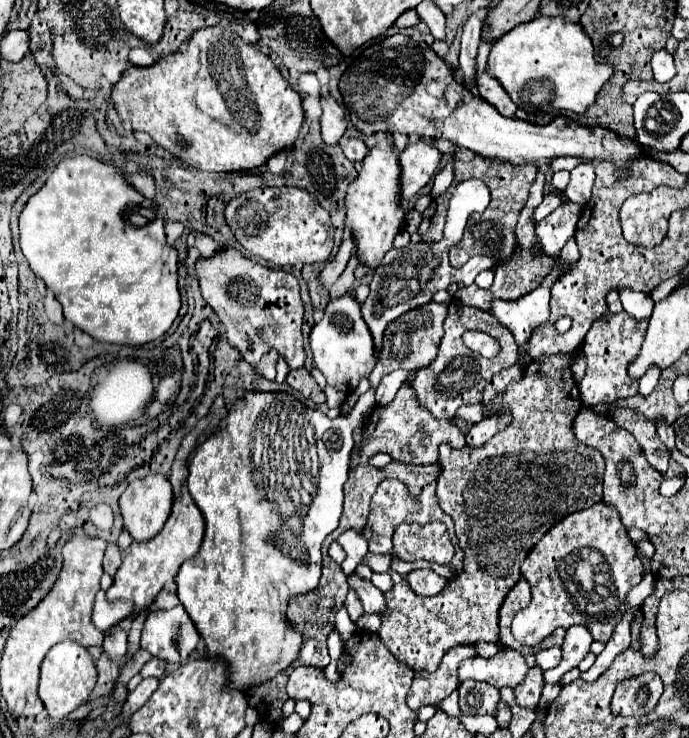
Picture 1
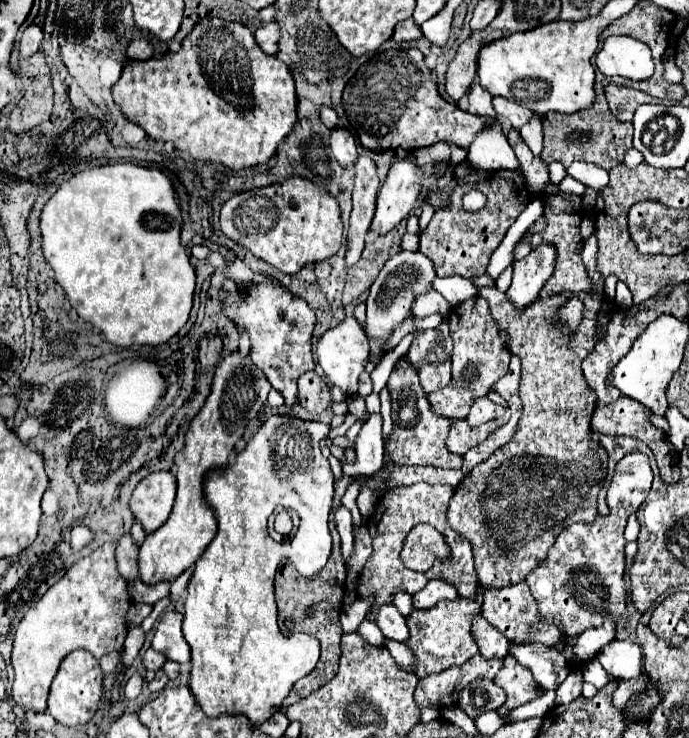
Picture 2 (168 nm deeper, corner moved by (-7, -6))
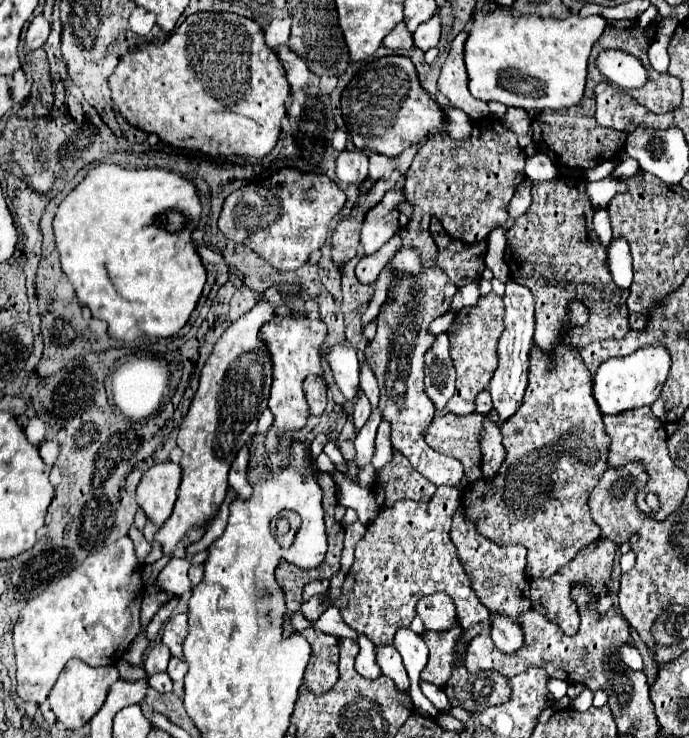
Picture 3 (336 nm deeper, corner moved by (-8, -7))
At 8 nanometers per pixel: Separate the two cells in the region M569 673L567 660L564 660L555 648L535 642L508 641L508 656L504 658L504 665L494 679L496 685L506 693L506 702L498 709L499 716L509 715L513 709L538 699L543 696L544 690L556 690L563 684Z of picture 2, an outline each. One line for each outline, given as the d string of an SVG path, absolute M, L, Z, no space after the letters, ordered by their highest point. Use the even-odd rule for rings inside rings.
M508 641L508 656L529 668L543 690L556 690L570 673L567 660L555 648L543 644Z
M511 656L504 658L504 665L494 682L506 693L506 702L498 709L500 717L509 715L513 709L538 699L543 696L544 692L539 683L535 681L532 671L524 665L520 665Z

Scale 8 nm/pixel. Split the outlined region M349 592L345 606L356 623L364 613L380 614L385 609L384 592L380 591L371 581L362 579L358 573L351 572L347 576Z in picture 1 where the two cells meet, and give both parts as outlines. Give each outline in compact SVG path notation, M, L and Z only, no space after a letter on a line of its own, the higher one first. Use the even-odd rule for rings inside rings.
M351 572L347 576L349 590L357 593L357 598L360 599L360 604L365 613L380 614L385 609L384 592L380 591L371 581L362 579L358 573Z
M349 590L348 595L346 596L345 606L354 623L356 623L365 613L360 604L360 599L357 598L357 593L353 590Z

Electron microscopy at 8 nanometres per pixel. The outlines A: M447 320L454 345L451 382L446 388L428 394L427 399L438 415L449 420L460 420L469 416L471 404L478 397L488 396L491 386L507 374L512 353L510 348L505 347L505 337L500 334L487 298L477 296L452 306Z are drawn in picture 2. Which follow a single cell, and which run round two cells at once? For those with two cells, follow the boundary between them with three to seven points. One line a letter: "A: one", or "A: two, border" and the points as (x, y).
A: one

